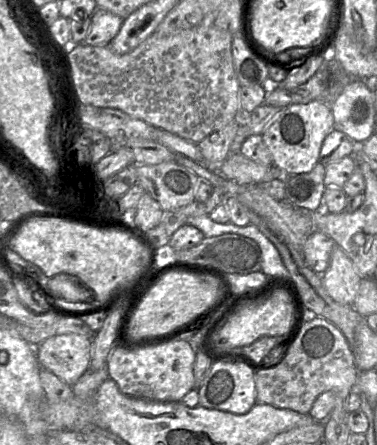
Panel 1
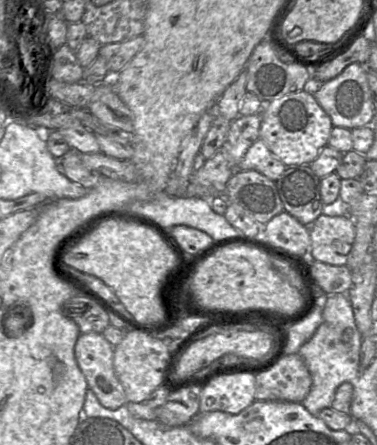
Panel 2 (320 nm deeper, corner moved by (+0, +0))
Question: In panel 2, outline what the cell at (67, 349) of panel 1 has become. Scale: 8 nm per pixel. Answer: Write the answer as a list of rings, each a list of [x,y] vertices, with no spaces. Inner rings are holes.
[[[81,333],[75,345],[76,361],[88,387],[111,410],[128,403],[115,372],[114,348],[100,333]]]

